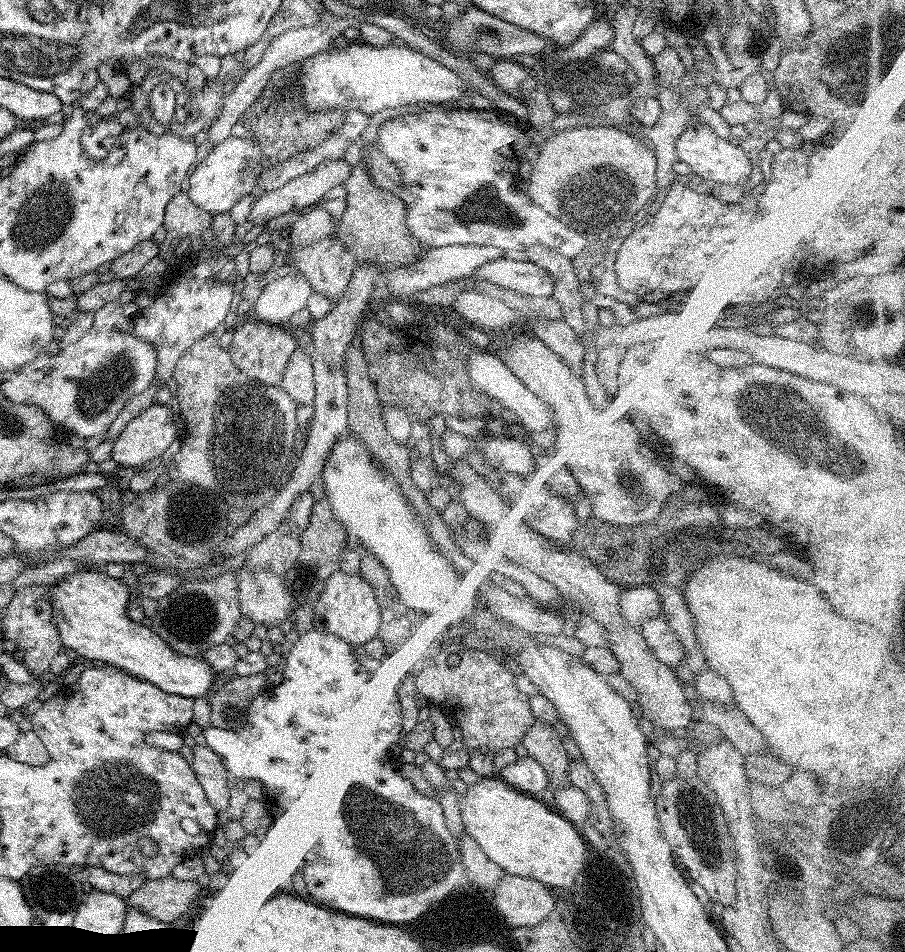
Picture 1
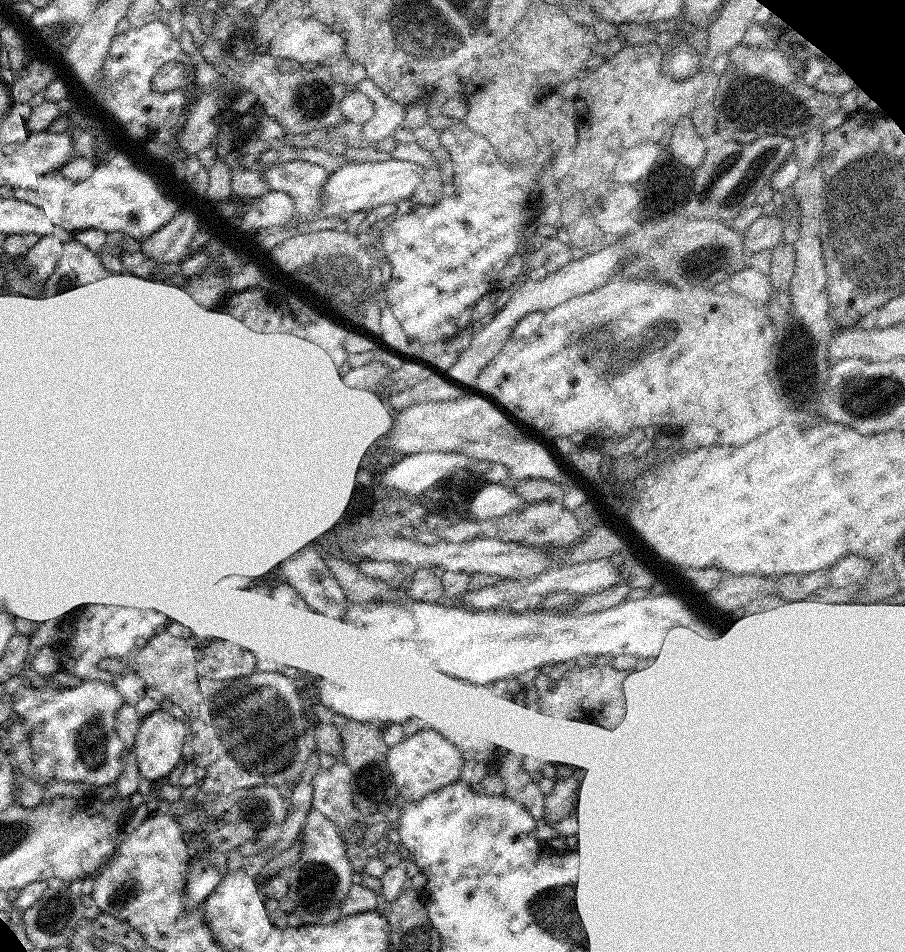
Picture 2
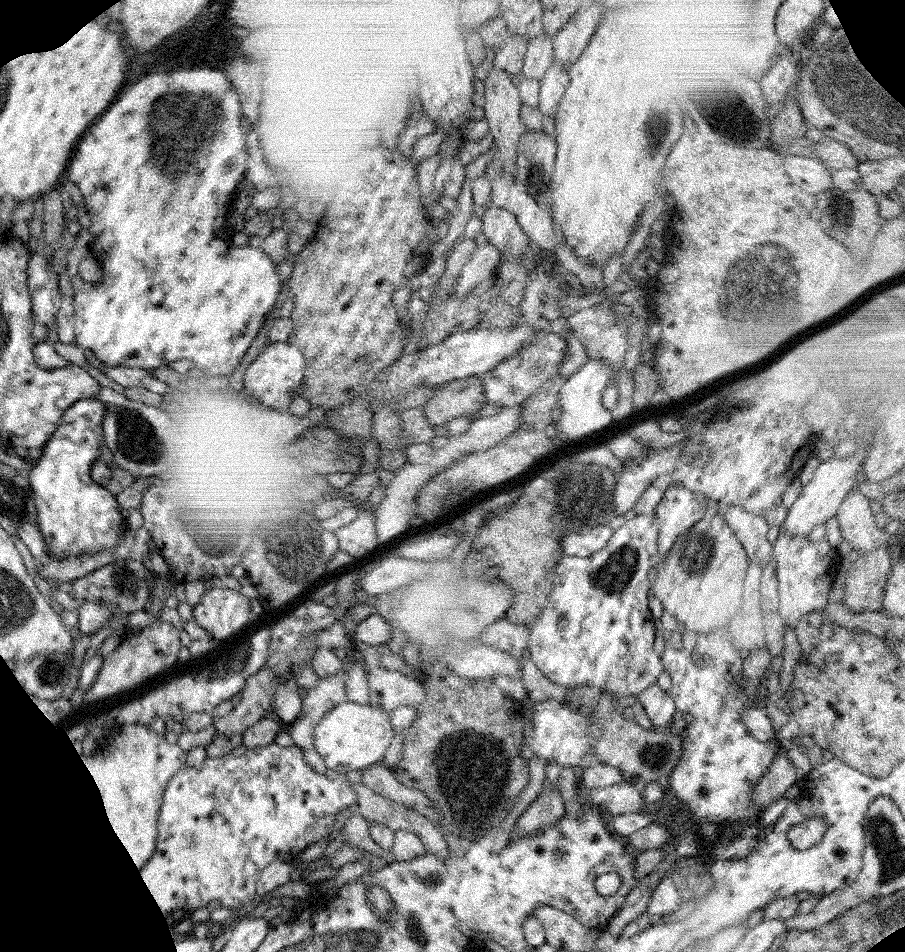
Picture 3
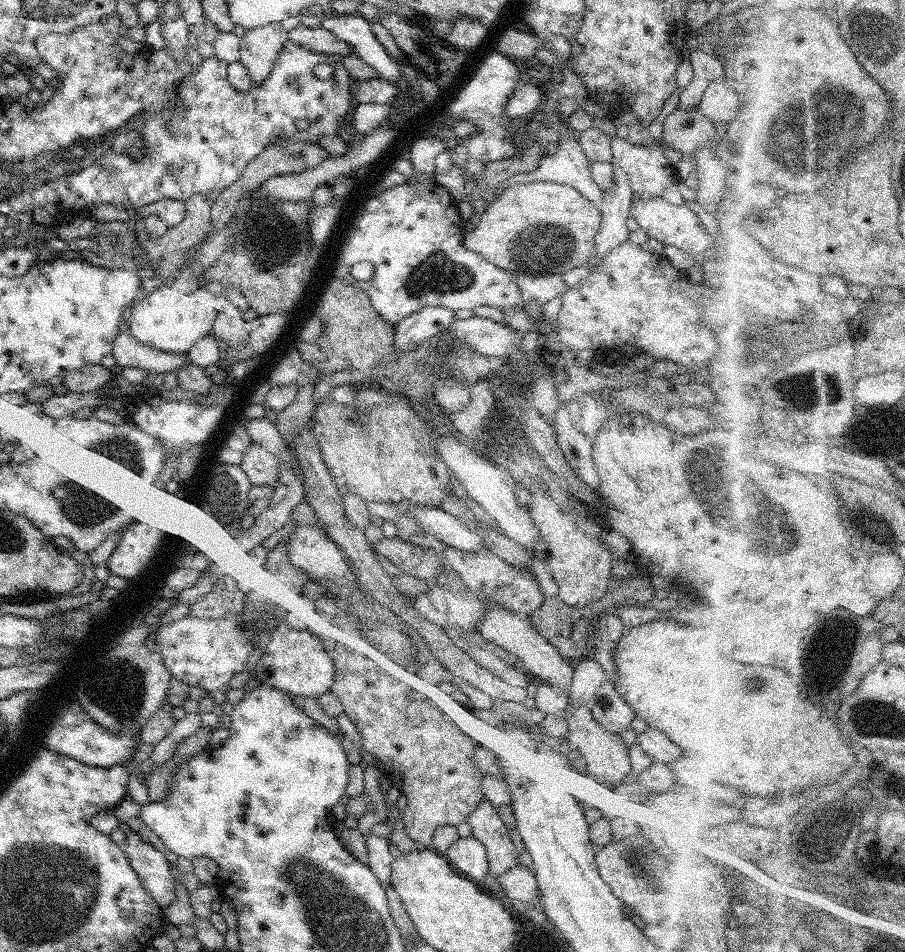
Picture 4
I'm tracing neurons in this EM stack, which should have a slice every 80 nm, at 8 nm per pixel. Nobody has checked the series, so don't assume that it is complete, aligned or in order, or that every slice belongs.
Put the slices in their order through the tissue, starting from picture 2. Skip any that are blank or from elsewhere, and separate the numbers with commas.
2, 1, 4, 3

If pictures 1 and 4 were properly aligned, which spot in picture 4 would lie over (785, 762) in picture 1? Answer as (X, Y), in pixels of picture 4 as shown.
(728, 797)

